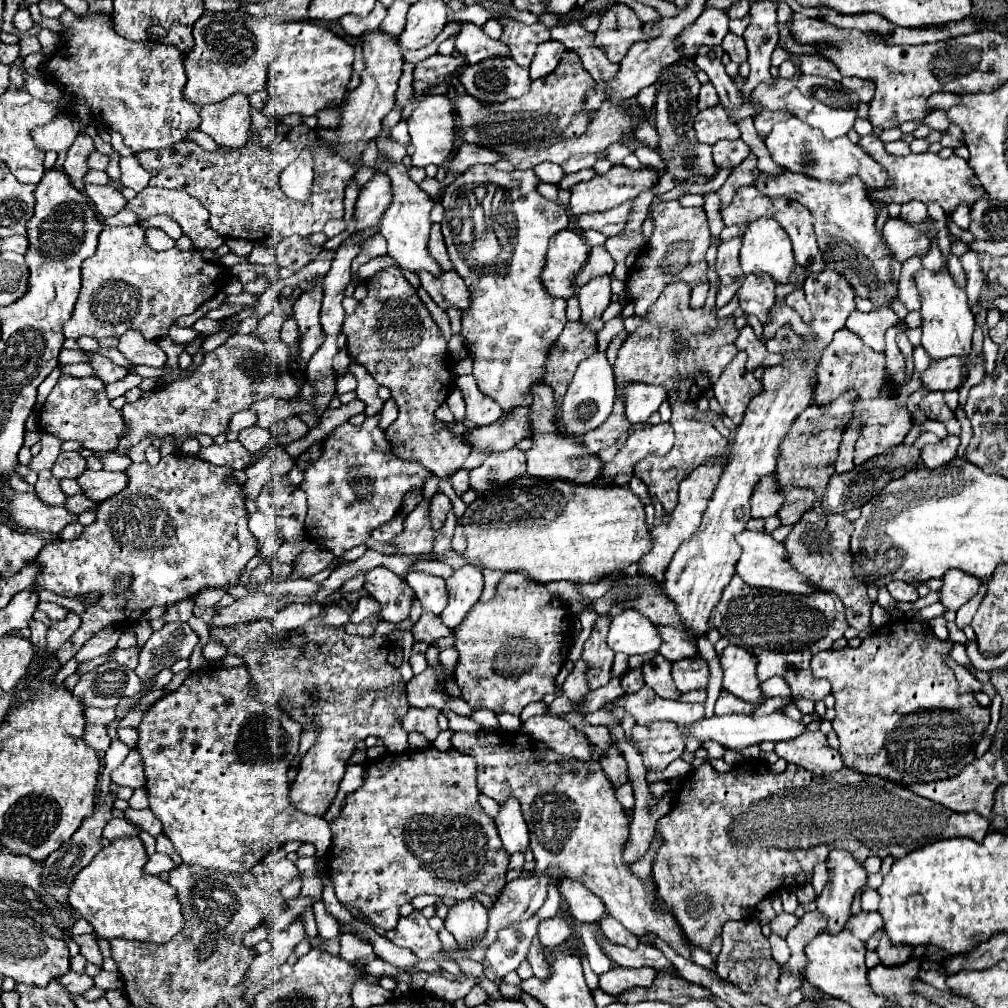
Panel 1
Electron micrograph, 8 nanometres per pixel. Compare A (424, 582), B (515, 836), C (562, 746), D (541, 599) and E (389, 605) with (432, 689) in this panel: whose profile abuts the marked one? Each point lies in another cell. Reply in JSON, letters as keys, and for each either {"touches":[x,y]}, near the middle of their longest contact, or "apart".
{"A":"apart","B":"apart","C":"apart","D":{"touches":[467,703]},"E":"apart"}

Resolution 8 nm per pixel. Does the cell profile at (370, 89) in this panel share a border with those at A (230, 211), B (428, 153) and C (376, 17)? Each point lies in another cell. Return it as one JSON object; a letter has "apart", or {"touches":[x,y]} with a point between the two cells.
{"A":{"touches":[334,151]},"B":"apart","C":{"touches":[369,32]}}

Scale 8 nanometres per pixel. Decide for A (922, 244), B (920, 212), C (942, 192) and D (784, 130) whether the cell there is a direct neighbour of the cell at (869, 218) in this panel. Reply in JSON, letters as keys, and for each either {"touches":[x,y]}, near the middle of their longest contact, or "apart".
{"A":{"touches":[887,244]},"B":"apart","C":{"touches":[871,198]},"D":{"touches":[827,182]}}

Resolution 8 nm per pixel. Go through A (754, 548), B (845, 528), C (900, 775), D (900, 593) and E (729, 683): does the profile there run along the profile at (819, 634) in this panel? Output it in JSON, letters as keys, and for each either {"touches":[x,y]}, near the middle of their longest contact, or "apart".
{"A":{"touches":[774,589]},"B":{"touches":[841,603]},"C":{"touches":[818,677]},"D":"apart","E":{"touches":[753,655]}}

